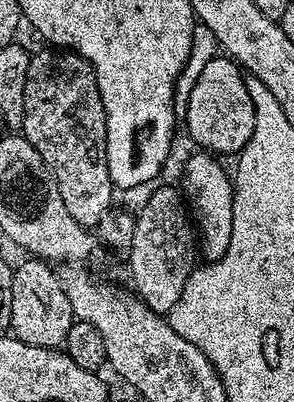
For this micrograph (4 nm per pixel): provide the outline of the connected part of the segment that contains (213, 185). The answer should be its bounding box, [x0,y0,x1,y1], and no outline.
[182,150,234,260]

